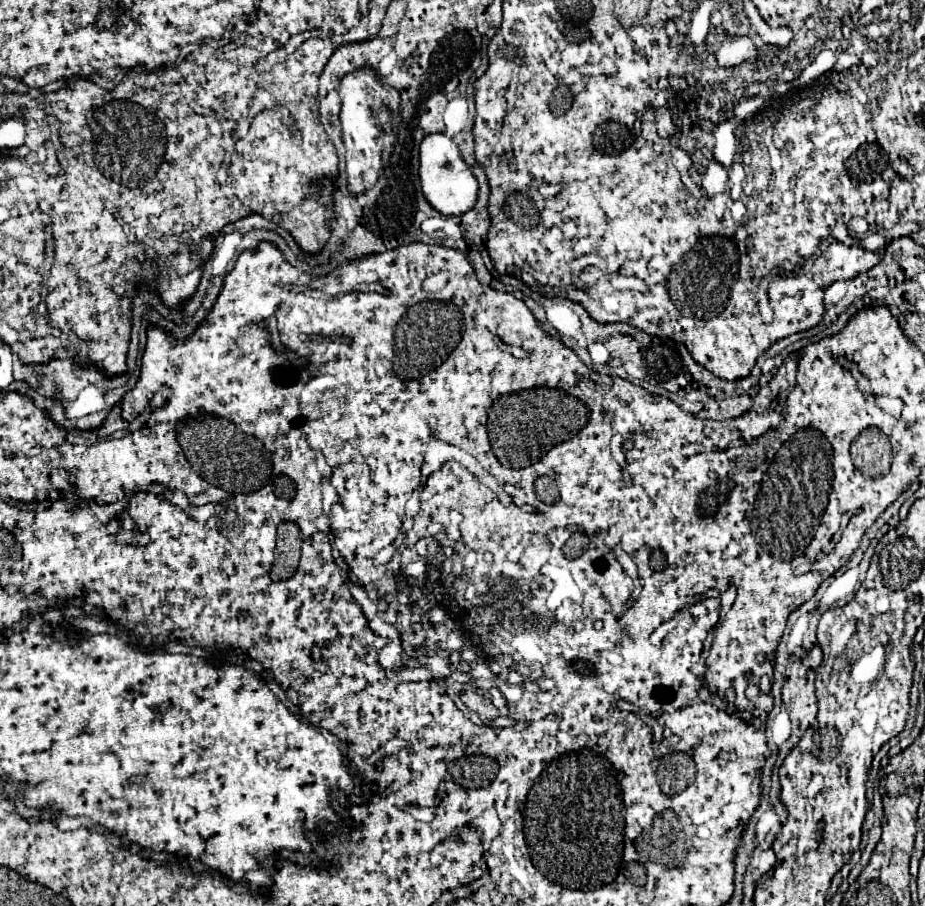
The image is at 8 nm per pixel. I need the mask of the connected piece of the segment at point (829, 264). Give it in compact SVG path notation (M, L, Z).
M833 243L813 267L815 273L823 273L823 277L827 277L827 285L831 285L835 279L851 279L861 271L867 271L879 261L879 257L881 253L867 251L859 245Z

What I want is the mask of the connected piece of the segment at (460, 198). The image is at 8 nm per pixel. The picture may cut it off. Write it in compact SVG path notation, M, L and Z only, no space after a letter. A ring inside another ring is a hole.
M431 133L421 143L421 167L419 167L421 187L427 201L445 217L455 217L471 211L477 203L479 183L471 173L469 165L465 165L459 147L443 133Z

